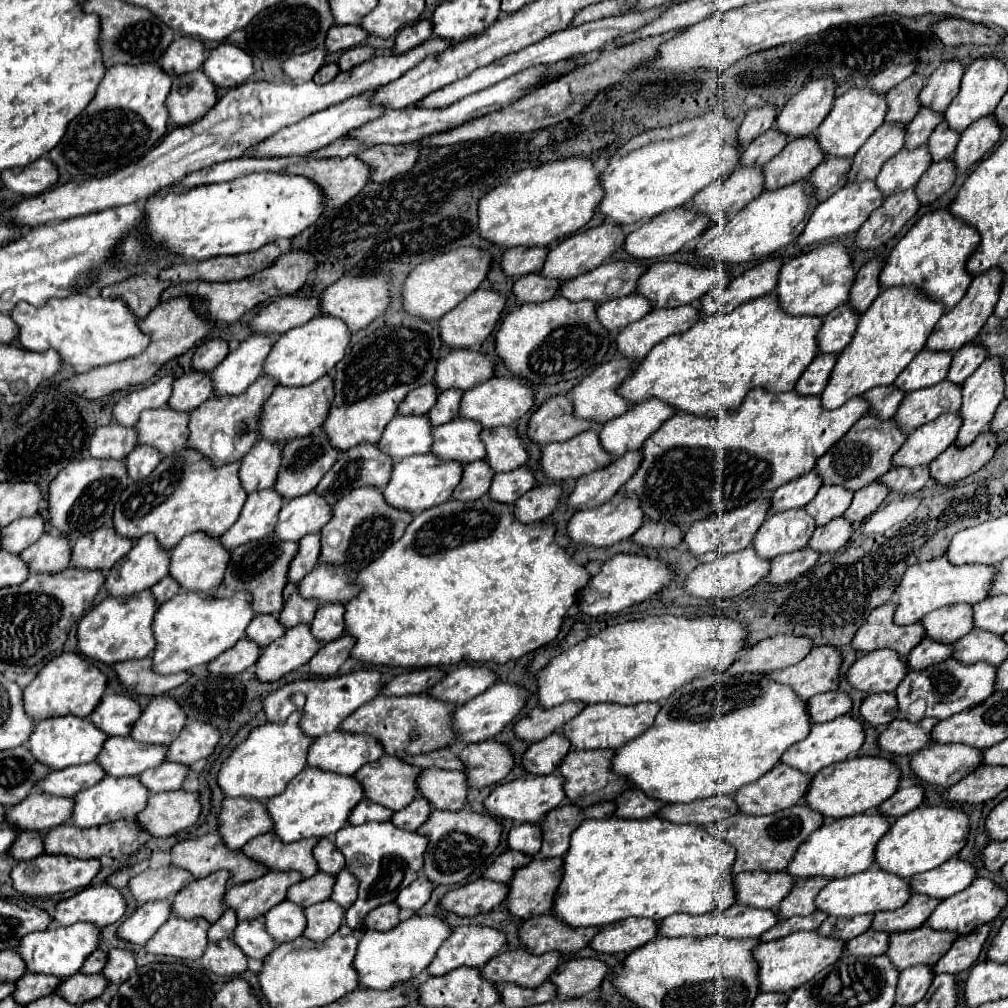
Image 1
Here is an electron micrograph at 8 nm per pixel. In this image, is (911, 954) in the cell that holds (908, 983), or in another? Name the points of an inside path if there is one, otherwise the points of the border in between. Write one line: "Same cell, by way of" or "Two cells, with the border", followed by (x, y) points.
Two cells, with the border (900, 972), (902, 970), (908, 969), (909, 967), (916, 967), (917, 965), (931, 966)

